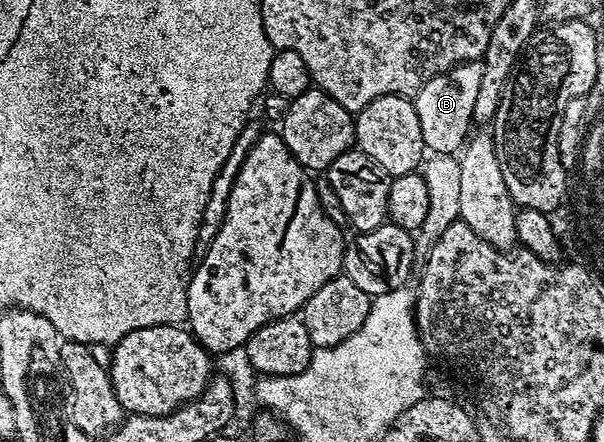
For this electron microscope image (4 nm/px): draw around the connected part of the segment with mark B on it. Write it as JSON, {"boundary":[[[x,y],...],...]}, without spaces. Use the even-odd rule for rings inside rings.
{"boundary":[[[482,61],[463,62],[431,78],[413,95],[417,120],[421,120],[423,144],[432,155],[462,151],[468,137],[467,129],[473,126],[473,108],[477,104],[477,91],[481,88],[482,71]]]}

